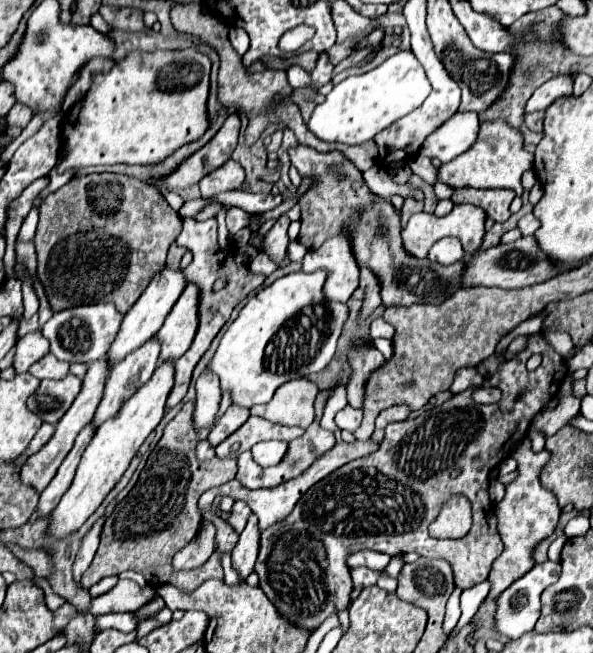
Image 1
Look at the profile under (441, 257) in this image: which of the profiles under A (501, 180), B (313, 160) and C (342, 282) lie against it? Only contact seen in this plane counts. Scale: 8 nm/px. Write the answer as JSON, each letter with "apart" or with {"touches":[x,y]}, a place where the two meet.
{"A":"apart","B":{"touches":[433,261]},"C":"apart"}

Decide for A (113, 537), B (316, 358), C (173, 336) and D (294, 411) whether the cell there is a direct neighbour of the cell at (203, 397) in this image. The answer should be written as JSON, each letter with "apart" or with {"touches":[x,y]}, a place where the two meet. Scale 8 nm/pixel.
{"A":{"touches":[191,418]},"B":{"touches":[217,380]},"C":"apart","D":"apart"}

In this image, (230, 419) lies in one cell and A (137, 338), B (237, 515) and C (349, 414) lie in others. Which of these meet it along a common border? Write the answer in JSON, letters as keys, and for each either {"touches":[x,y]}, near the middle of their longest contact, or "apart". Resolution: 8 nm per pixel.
{"A":"apart","B":"apart","C":"apart"}

